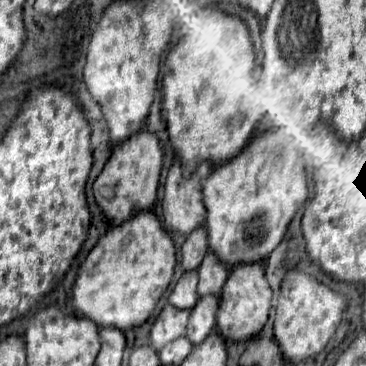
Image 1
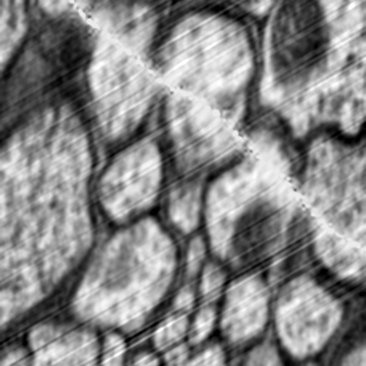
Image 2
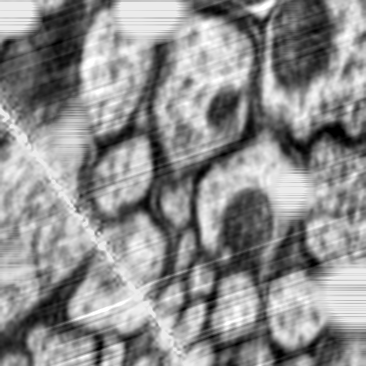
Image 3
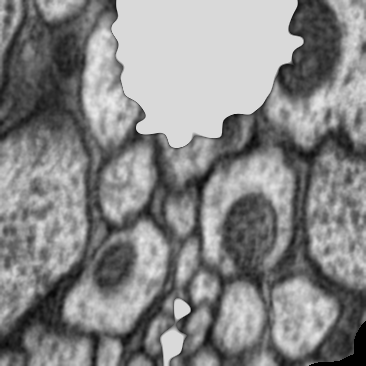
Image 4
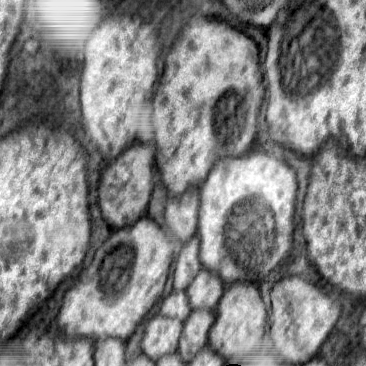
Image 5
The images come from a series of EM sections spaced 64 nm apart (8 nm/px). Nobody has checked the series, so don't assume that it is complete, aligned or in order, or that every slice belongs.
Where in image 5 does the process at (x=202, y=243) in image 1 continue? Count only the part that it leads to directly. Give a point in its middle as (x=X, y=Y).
(x=189, y=265)

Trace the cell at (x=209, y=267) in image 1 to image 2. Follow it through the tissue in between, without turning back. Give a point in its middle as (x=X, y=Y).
(x=212, y=281)

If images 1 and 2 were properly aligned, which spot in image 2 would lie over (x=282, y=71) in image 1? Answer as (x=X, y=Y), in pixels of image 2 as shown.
(x=281, y=70)

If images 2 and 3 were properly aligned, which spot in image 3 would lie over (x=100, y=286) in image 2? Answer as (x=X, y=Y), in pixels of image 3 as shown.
(x=100, y=285)

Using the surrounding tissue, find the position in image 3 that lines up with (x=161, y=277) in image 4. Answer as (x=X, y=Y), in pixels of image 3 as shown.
(x=157, y=273)

